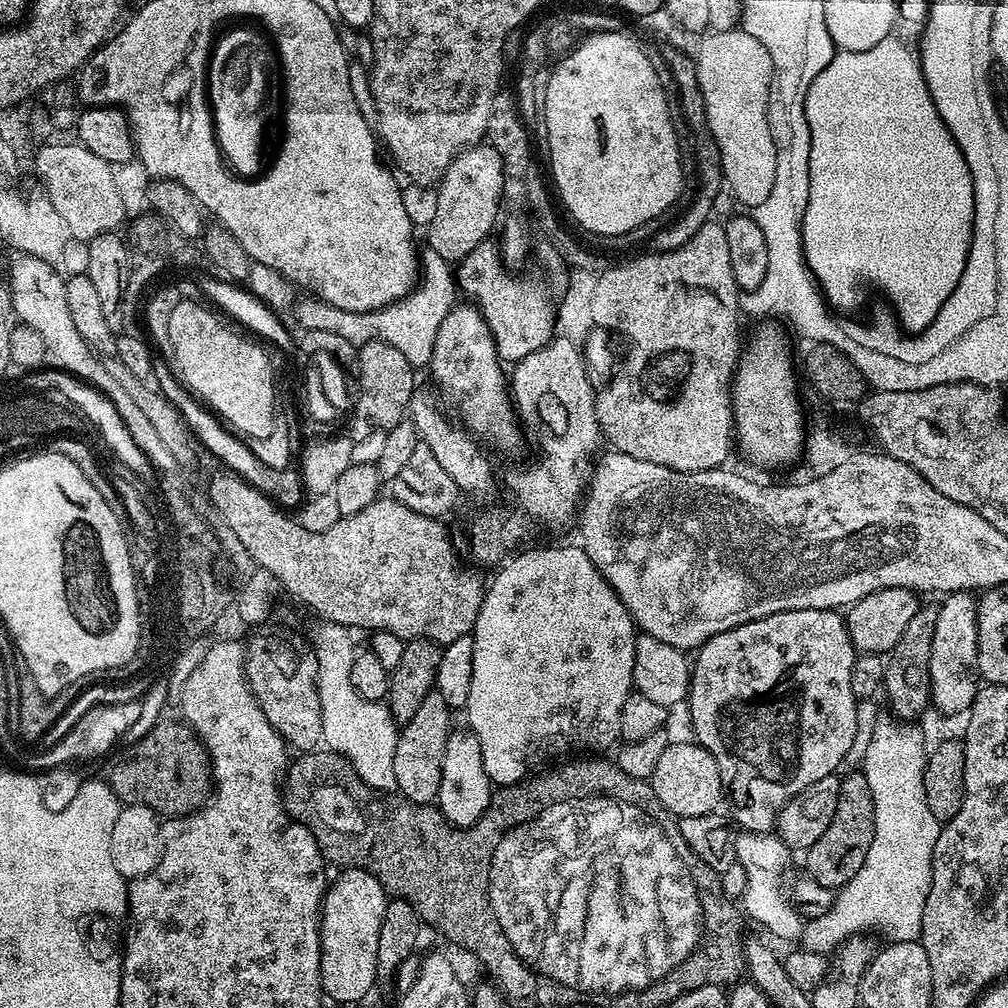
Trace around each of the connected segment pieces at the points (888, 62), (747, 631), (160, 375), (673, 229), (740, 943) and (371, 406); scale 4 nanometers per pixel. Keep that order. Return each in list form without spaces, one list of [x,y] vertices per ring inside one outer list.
[[[891,34],[878,43],[878,46],[857,53],[837,51],[826,66],[826,70],[822,70],[818,78],[814,78],[806,94],[804,109],[810,130],[810,170],[808,171],[810,190],[802,225],[804,259],[807,260],[808,268],[815,276],[817,284],[820,285],[824,299],[833,309],[841,308],[844,311],[842,313],[851,313],[848,312],[851,308],[856,308],[863,302],[864,287],[869,284],[870,287],[877,288],[892,303],[891,311],[903,331],[908,334],[919,334],[934,322],[944,300],[954,293],[954,288],[962,278],[963,270],[966,269],[968,251],[971,249],[975,194],[970,166],[967,165],[958,142],[947,129],[946,122],[942,120],[935,108],[934,98],[931,97],[930,90],[927,88],[917,53],[913,49],[911,52],[902,41],[896,38]]]
[[[827,608],[826,610],[786,610],[778,614],[770,614],[766,618],[758,618],[746,622],[742,626],[734,626],[734,630],[726,630],[722,634],[714,634],[694,656],[691,665],[692,684],[688,688],[688,699],[686,709],[688,716],[692,719],[692,732],[695,743],[701,744],[718,762],[720,777],[724,783],[727,799],[732,799],[733,810],[731,819],[740,823],[741,829],[750,832],[767,833],[776,823],[776,817],[799,792],[806,791],[814,782],[833,775],[836,767],[844,764],[847,751],[855,736],[855,714],[857,699],[854,690],[850,690],[850,670],[854,670],[854,662],[858,653],[852,644],[848,633],[845,617],[839,611]]]
[[[162,358],[153,359],[152,376],[154,377],[155,387],[159,389],[161,395],[166,397],[180,412],[181,418],[188,426],[189,433],[197,441],[200,439],[225,464],[221,465],[229,473],[239,476],[247,484],[253,484],[258,491],[264,493],[273,504],[281,509],[299,509],[306,499],[306,493],[304,491],[304,480],[295,467],[289,466],[282,470],[274,470],[274,466],[266,466],[262,462],[258,462],[258,458],[254,458],[254,454],[244,445],[243,439],[229,431],[181,381],[174,378],[170,366]]]
[[[665,43],[662,48],[659,59],[669,68],[670,74],[674,76],[674,82],[677,83],[678,112],[680,108],[689,130],[696,135],[696,172],[700,175],[700,189],[697,190],[692,205],[681,214],[677,224],[662,229],[650,245],[653,252],[673,252],[674,249],[681,248],[683,244],[690,242],[690,238],[694,238],[694,234],[698,234],[698,230],[704,224],[709,223],[711,216],[708,215],[711,214],[712,207],[716,204],[716,195],[719,194],[720,186],[722,188],[725,179],[718,142],[708,131],[706,106],[703,104],[702,90],[699,89],[699,70],[696,68],[696,61],[670,44]]]
[[[723,895],[717,900],[704,900],[704,904],[708,904],[708,908],[704,908],[704,912],[708,912],[708,940],[704,940],[704,952],[700,952],[700,956],[692,956],[692,960],[688,960],[688,968],[680,968],[672,980],[664,980],[664,984],[655,985],[657,1005],[667,1006],[671,1003],[668,996],[677,999],[682,993],[688,992],[688,984],[696,988],[707,984],[732,986],[745,975],[745,937],[740,936],[739,922],[728,917],[732,908],[727,903],[731,904]]]
[[[370,341],[359,348],[358,385],[360,393],[354,400],[351,409],[352,429],[350,435],[353,441],[360,442],[375,432],[383,433],[405,419],[412,391],[417,388],[414,367],[406,360],[401,351],[382,341]]]

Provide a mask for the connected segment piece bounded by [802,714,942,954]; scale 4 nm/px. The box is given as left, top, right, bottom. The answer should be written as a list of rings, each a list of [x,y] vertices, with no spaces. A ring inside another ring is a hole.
[[[888,714],[881,715],[874,726],[862,765],[870,794],[874,798],[874,842],[870,842],[870,850],[866,850],[866,862],[862,862],[862,870],[858,870],[858,874],[854,874],[854,878],[850,878],[850,882],[835,893],[828,911],[809,919],[803,925],[802,948],[806,951],[835,953],[845,940],[851,936],[871,933],[871,928],[888,932],[887,939],[892,942],[920,939],[922,910],[930,894],[934,846],[938,842],[942,821],[930,814],[930,806],[926,802],[926,747],[924,736],[916,726],[915,723],[901,722]]]

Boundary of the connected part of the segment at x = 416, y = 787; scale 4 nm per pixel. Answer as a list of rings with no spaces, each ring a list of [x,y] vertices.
[[[433,690],[422,698],[422,706],[414,710],[414,718],[399,729],[394,750],[395,791],[412,804],[432,804],[440,795],[442,758],[446,754],[448,733],[453,727],[452,716],[442,694]]]

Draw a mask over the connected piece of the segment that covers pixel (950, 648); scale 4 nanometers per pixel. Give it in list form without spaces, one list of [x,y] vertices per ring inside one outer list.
[[[954,592],[938,604],[938,622],[934,622],[934,643],[930,645],[930,704],[948,716],[967,713],[978,691],[977,597],[972,592]]]

